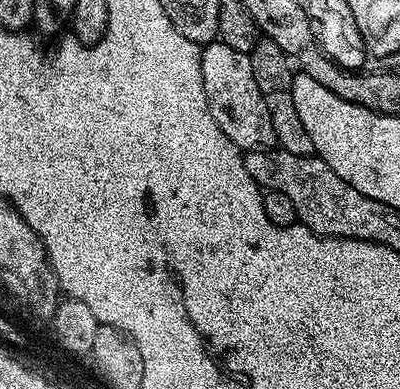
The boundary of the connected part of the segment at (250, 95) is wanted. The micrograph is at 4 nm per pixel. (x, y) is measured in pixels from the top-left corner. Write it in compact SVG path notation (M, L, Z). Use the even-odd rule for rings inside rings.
M220 42L204 45L201 49L203 90L207 94L211 118L215 118L217 128L231 138L234 146L242 150L268 150L277 144L277 139L271 126L271 114L267 114L267 102L263 102L263 94L259 94L249 57L250 53L240 52Z

